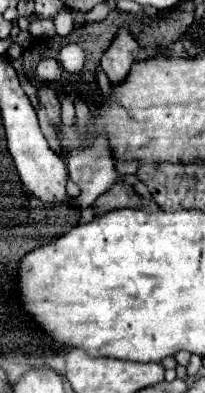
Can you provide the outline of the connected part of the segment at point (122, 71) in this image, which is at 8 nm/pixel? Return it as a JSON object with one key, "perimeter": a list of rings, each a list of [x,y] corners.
{"perimeter":[[[120,29],[116,33],[114,43],[102,55],[100,61],[102,71],[108,75],[112,85],[120,85],[128,77],[130,67],[138,61],[138,53],[140,53],[140,45],[132,39],[128,29]]]}

